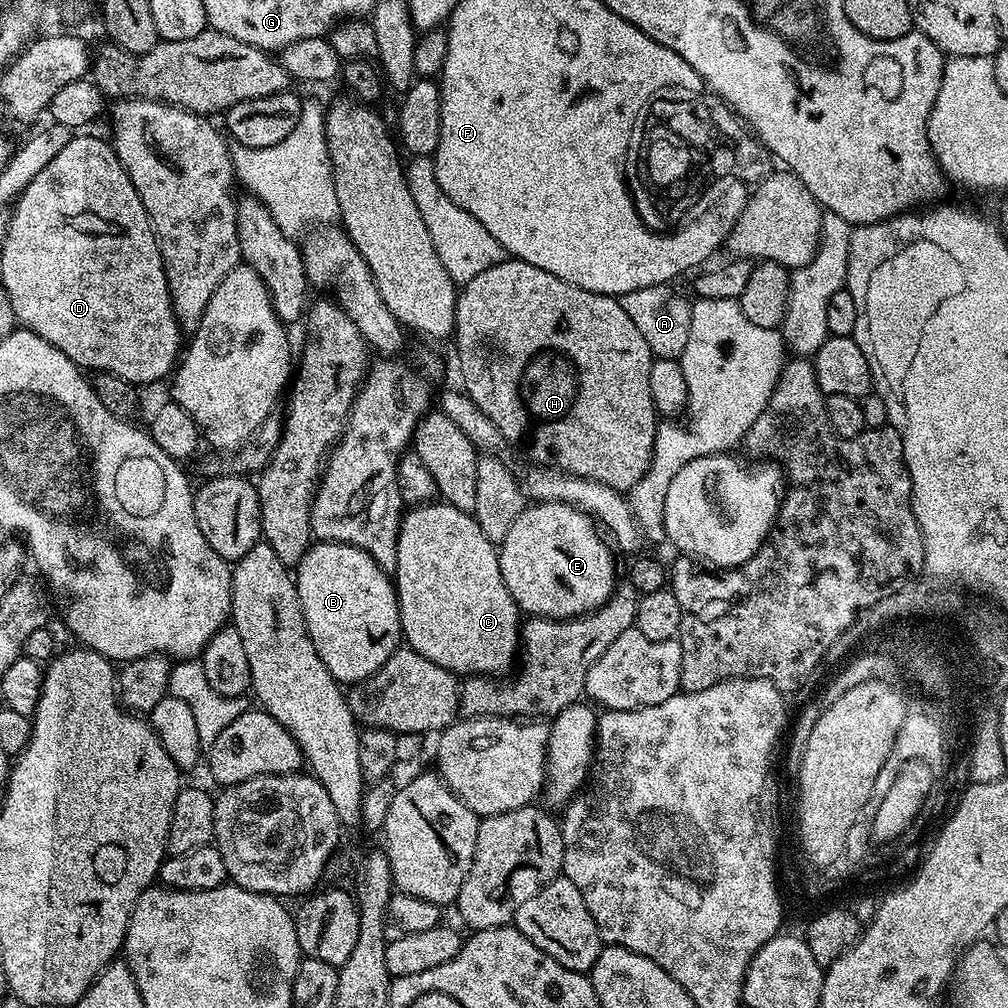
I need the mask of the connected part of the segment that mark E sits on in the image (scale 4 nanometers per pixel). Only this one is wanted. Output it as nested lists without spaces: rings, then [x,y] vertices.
[[[557,500],[529,503],[524,511],[518,514],[518,518],[514,518],[510,530],[506,530],[506,538],[499,541],[498,551],[500,573],[506,582],[506,590],[510,590],[521,613],[529,617],[573,620],[575,616],[584,616],[587,612],[601,608],[612,597],[612,590],[618,583],[616,564],[612,561],[613,549],[609,541],[602,535],[596,521],[575,504]]]

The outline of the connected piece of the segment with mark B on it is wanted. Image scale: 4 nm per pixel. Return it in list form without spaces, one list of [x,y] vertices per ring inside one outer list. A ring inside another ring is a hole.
[[[316,542],[295,565],[294,579],[310,642],[341,685],[351,686],[373,676],[401,647],[396,585],[370,554],[349,544]]]

